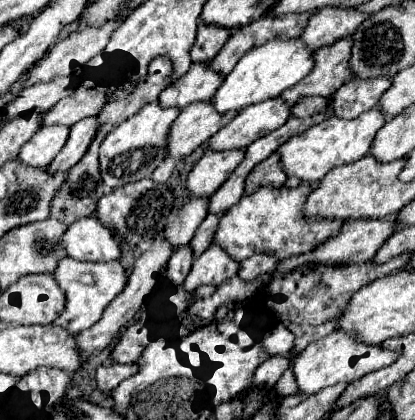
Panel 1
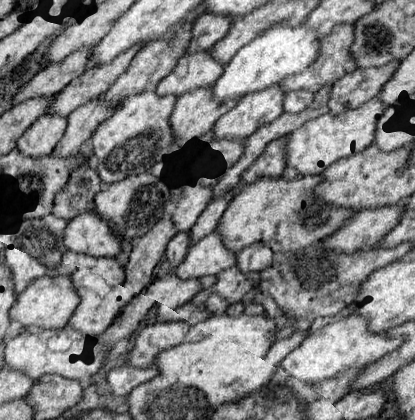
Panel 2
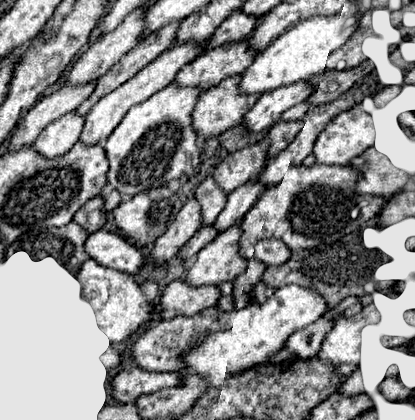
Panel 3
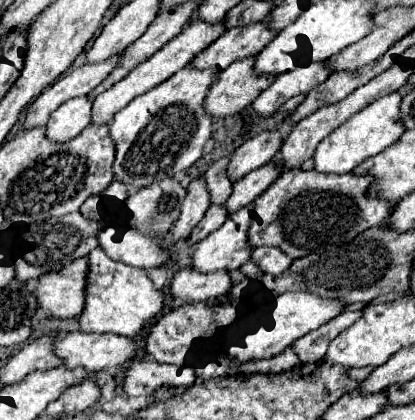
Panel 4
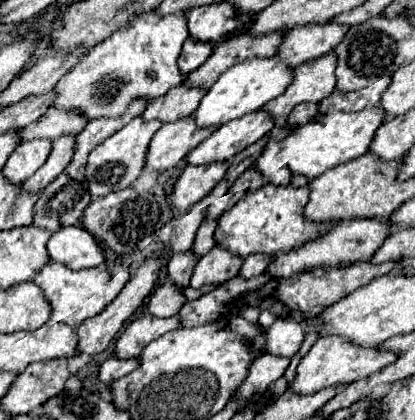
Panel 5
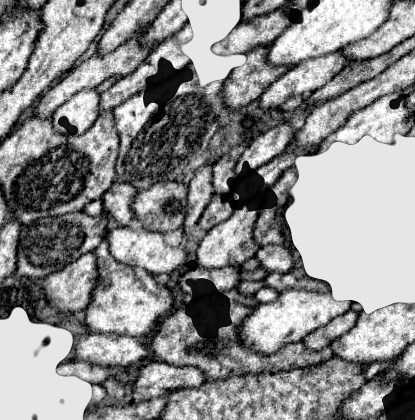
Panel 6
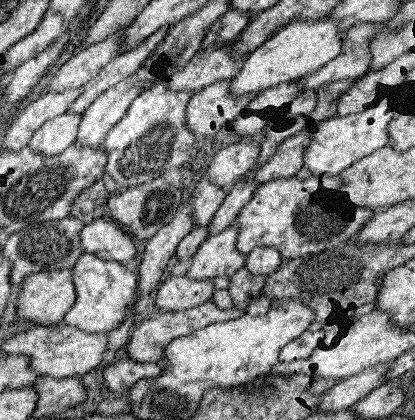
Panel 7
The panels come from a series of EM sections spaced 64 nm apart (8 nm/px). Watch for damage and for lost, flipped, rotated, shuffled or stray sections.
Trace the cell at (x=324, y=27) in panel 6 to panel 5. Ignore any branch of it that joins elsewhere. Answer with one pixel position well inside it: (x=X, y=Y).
(x=247, y=87)

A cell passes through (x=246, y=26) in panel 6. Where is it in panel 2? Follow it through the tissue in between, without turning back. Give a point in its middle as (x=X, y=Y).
(x=194, y=71)

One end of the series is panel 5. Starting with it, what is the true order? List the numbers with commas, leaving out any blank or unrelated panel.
5, 1, 2, 7, 3, 4, 6

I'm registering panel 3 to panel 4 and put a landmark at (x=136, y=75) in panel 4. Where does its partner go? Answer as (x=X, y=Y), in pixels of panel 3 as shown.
(x=133, y=84)

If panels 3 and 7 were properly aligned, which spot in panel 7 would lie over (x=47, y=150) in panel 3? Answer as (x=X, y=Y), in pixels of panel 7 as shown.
(x=50, y=141)

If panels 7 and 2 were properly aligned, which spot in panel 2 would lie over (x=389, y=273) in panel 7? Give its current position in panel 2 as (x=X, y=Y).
(x=381, y=268)

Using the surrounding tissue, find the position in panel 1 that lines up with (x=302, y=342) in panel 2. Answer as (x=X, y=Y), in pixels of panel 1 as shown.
(x=310, y=347)

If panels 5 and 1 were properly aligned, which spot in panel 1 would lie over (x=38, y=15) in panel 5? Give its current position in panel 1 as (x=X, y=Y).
(x=47, y=8)

